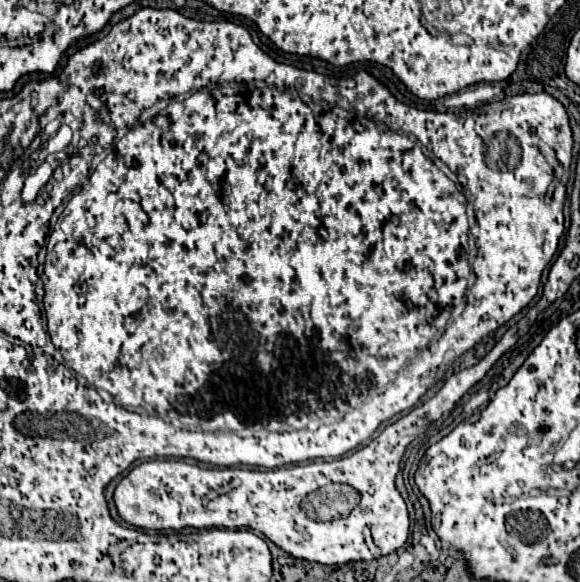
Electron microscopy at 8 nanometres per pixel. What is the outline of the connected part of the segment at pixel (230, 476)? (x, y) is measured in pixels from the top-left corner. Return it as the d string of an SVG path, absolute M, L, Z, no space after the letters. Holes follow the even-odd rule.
M517 326L510 327L505 335L495 344L495 348L483 356L475 366L465 368L457 374L453 374L441 390L429 398L425 404L413 408L409 414L401 416L397 422L389 424L375 440L371 440L367 446L355 450L349 456L343 456L339 460L331 462L309 462L305 466L285 466L285 468L275 468L275 470L243 470L243 468L201 468L197 464L187 464L183 460L151 460L135 466L117 486L121 488L121 496L117 498L115 494L115 506L121 514L123 520L127 520L133 526L145 528L145 530L181 530L185 526L193 528L241 528L249 526L261 534L265 534L271 542L275 542L279 548L289 552L295 558L305 558L313 560L319 564L345 564L353 560L373 560L387 556L395 550L399 550L407 538L409 538L409 512L403 496L399 494L395 486L395 476L401 470L401 458L405 454L405 448L419 436L423 434L429 424L439 420L443 414L451 412L455 405L463 398L463 394L475 386L487 372L489 368L503 356L508 350L513 348L518 340ZM331 482L349 482L355 490L361 492L361 502L349 514L349 518L341 518L335 522L313 522L305 516L301 510L301 500L313 492L317 486L327 486Z

